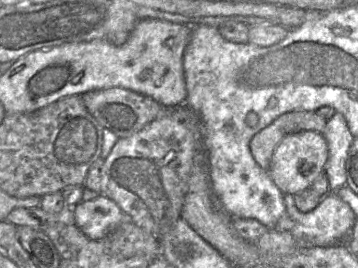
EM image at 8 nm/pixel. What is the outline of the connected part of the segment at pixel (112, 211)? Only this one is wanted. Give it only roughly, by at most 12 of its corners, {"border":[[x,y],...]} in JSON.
{"border":[[100,195],[74,207],[75,224],[102,240],[122,223],[123,211]]}

